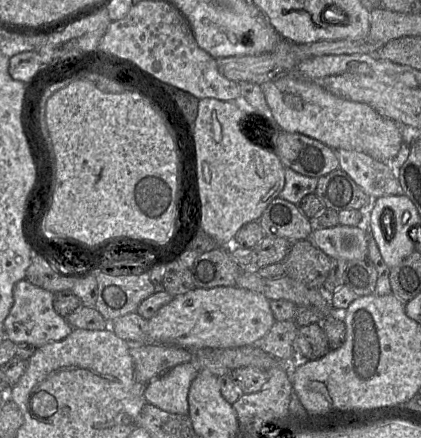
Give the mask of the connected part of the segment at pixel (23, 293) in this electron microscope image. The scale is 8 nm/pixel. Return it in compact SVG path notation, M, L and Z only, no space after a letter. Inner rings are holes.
M27 279L15 284L13 289L13 305L4 321L5 338L15 344L29 343L40 347L50 342L66 338L74 328L67 319L59 315L53 306L54 293L33 285Z

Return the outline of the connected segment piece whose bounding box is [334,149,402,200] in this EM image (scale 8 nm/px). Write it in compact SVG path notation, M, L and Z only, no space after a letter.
M334 149L339 160L339 168L372 200L381 196L402 194L395 166L372 158L371 156L346 149Z

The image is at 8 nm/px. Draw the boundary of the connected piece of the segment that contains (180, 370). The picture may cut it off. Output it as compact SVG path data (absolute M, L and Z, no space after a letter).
M194 361L175 366L147 384L146 402L172 414L188 415L188 393L198 373Z

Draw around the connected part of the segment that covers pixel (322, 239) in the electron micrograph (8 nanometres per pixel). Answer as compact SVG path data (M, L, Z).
M364 225L315 227L309 240L331 259L363 260L368 255L368 232Z

